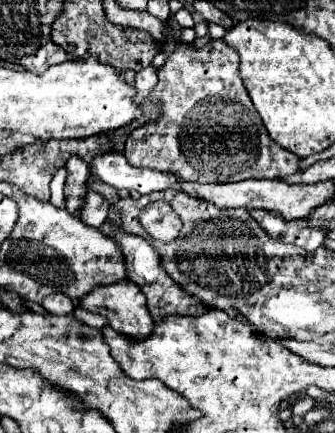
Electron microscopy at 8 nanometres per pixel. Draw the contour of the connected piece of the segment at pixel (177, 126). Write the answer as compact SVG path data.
M210 39L204 47L196 49L190 43L182 43L174 49L174 53L166 59L166 63L162 67L156 69L158 73L158 83L154 85L154 89L148 95L148 103L160 111L158 119L154 123L148 123L136 131L132 131L126 137L126 145L124 145L124 155L130 161L130 165L134 167L146 167L146 169L154 169L154 171L170 171L170 173L182 173L182 177L186 177L186 181L202 181L202 183L232 183L232 181L244 181L244 179L280 179L284 175L290 175L294 171L300 169L300 157L296 157L294 153L282 149L276 141L272 141L272 137L268 135L268 131L262 125L262 119L258 117L258 111L254 109L246 87L242 85L242 79L238 77L238 53L234 53L234 49L226 47L222 39Z

